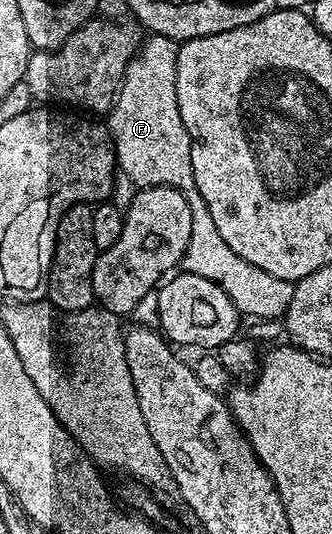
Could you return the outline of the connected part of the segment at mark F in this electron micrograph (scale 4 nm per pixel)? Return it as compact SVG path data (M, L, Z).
M151 33L129 61L119 94L105 119L115 147L118 170L127 174L136 188L172 187L189 201L193 229L183 254L183 271L221 285L240 316L247 318L248 315L262 321L282 320L289 309L289 301L293 301L295 284L273 277L273 273L265 273L265 269L257 269L257 265L249 265L245 257L237 257L237 253L225 245L201 193L195 188L191 138L185 129L185 121L181 121L181 109L177 109L178 52L176 40Z

